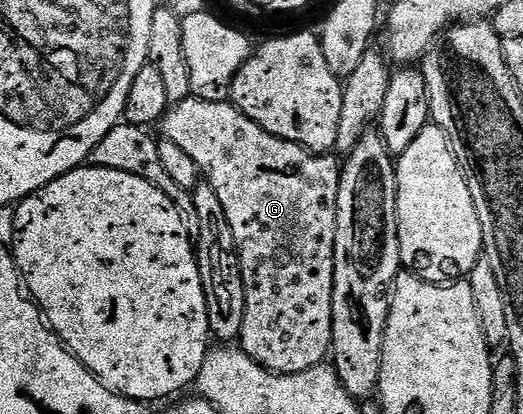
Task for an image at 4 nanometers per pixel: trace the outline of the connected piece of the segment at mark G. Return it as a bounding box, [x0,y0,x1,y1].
[158,98,342,375]

